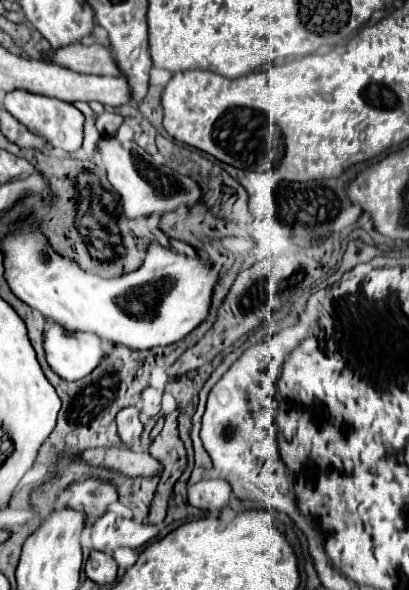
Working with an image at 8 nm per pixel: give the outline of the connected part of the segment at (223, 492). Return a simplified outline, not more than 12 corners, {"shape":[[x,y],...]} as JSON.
{"shape":[[200,480],[188,486],[188,504],[220,510],[232,488],[226,480]]}

